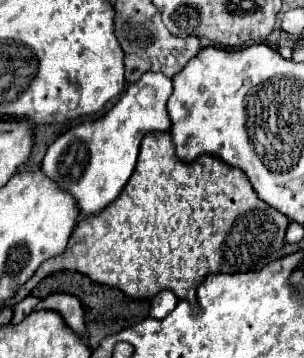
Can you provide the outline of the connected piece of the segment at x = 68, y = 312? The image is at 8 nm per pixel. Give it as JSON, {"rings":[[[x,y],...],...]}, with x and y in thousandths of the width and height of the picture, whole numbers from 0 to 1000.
{"rings":[[[171,818],[158,830],[145,830],[118,863],[171,863],[184,874],[204,880],[211,902],[224,908],[224,919],[237,919],[263,947],[283,947],[283,908],[276,908],[276,863],[263,852],[263,841],[237,824],[211,824],[211,818]]]}

